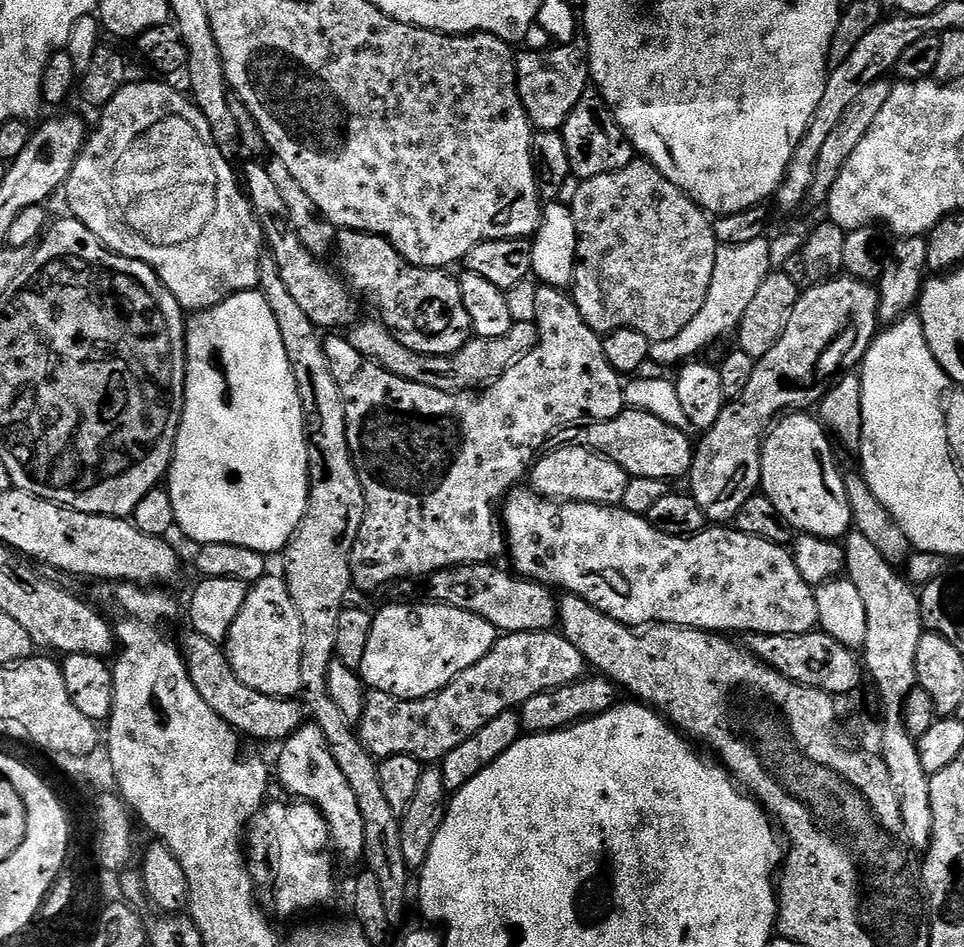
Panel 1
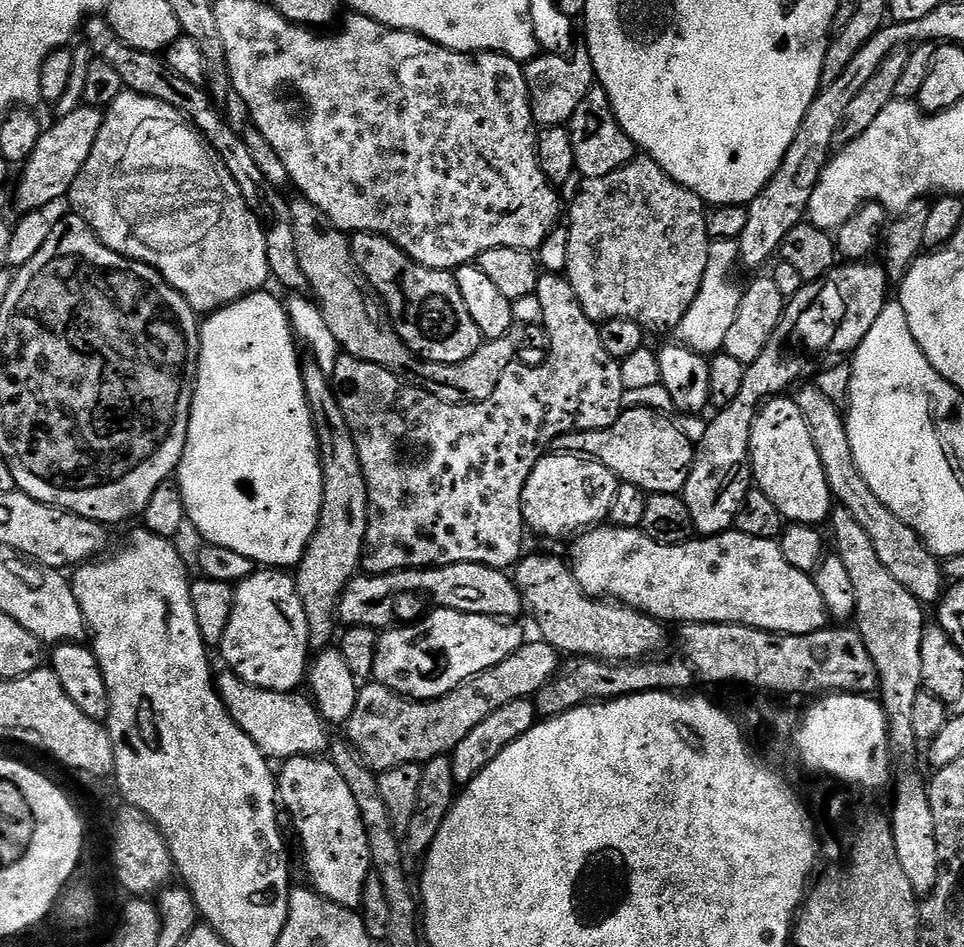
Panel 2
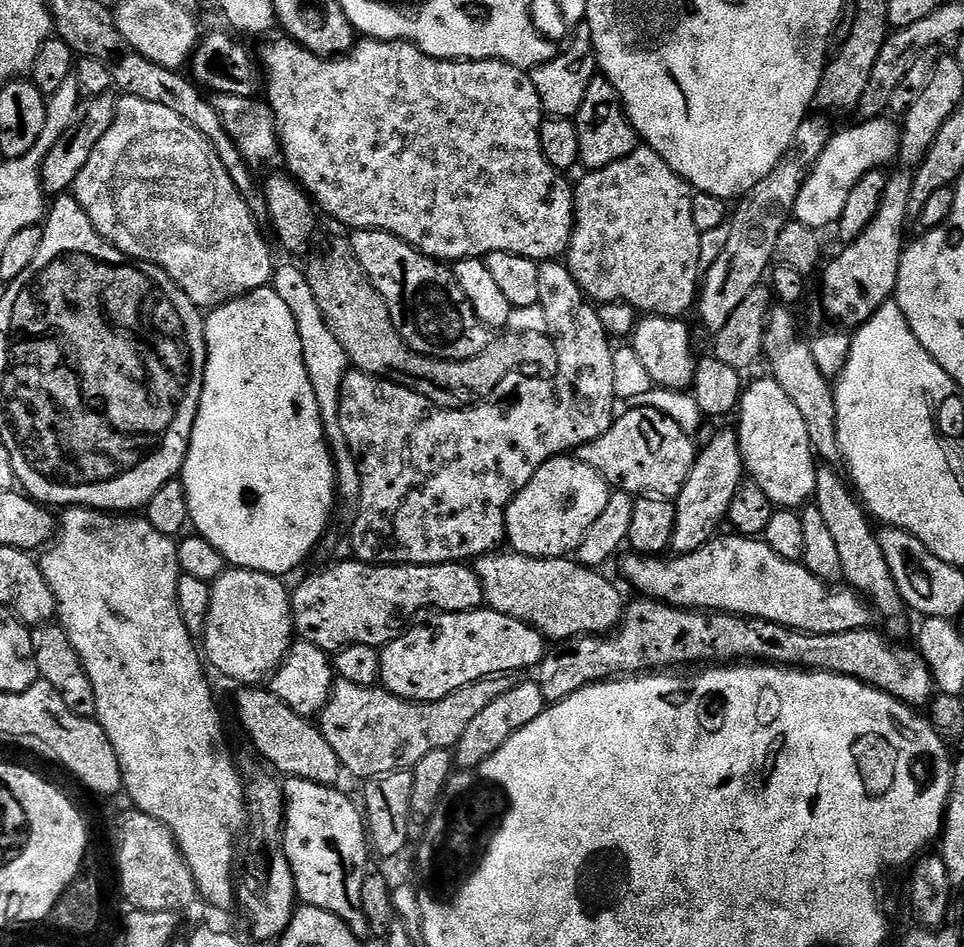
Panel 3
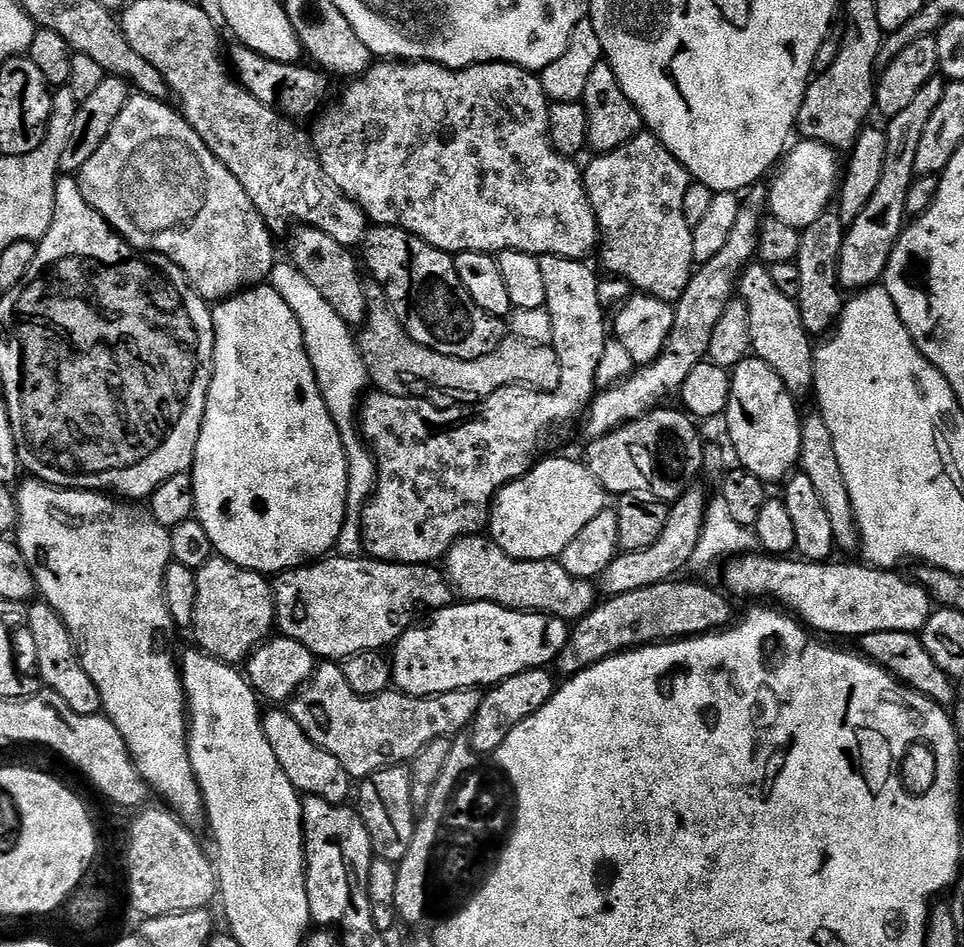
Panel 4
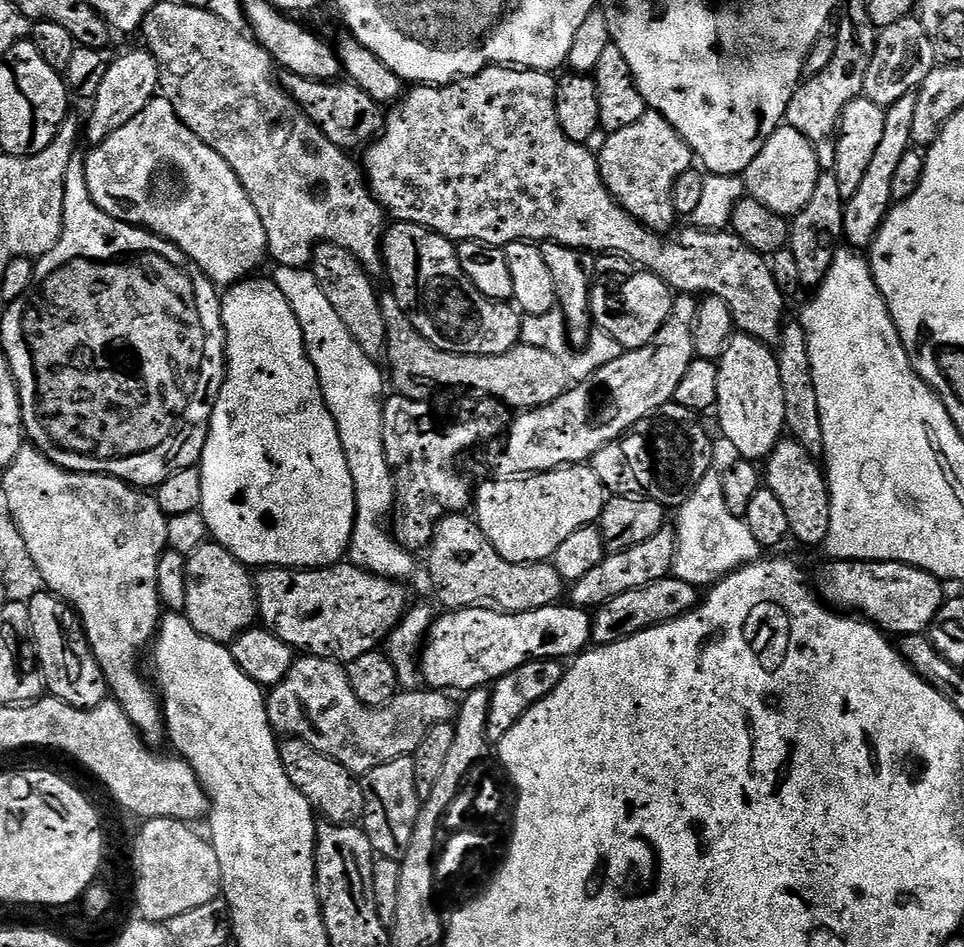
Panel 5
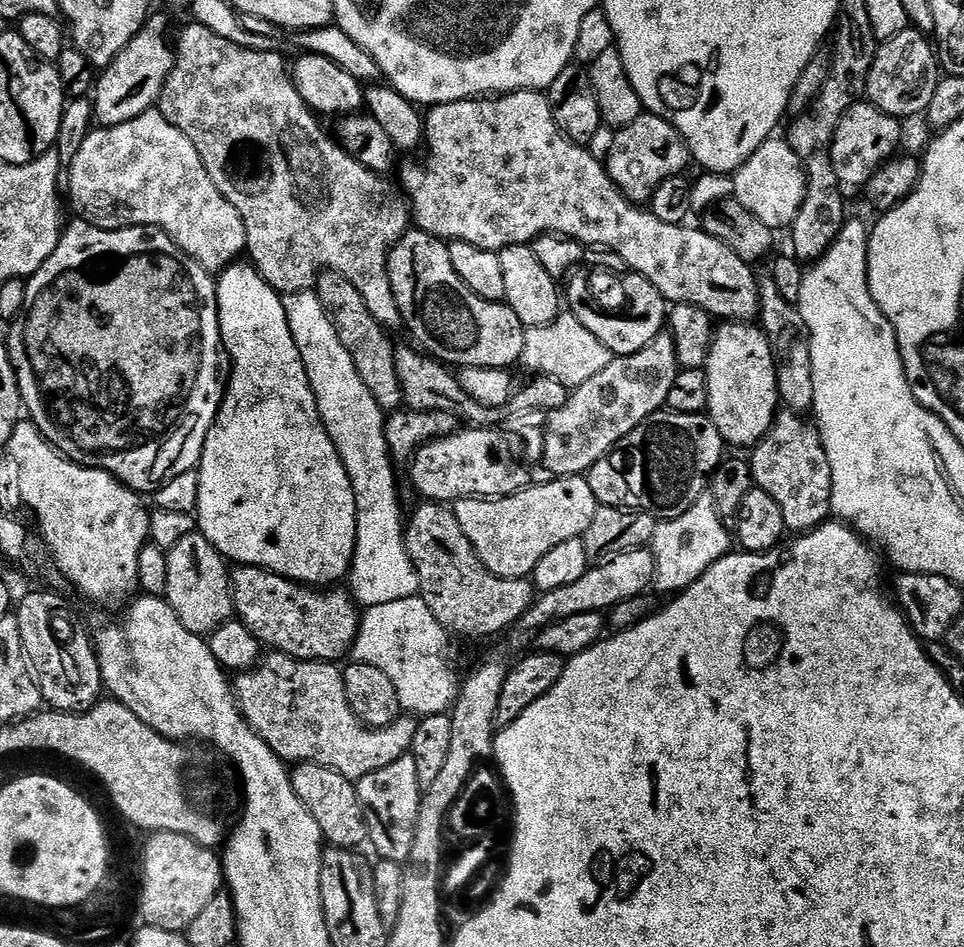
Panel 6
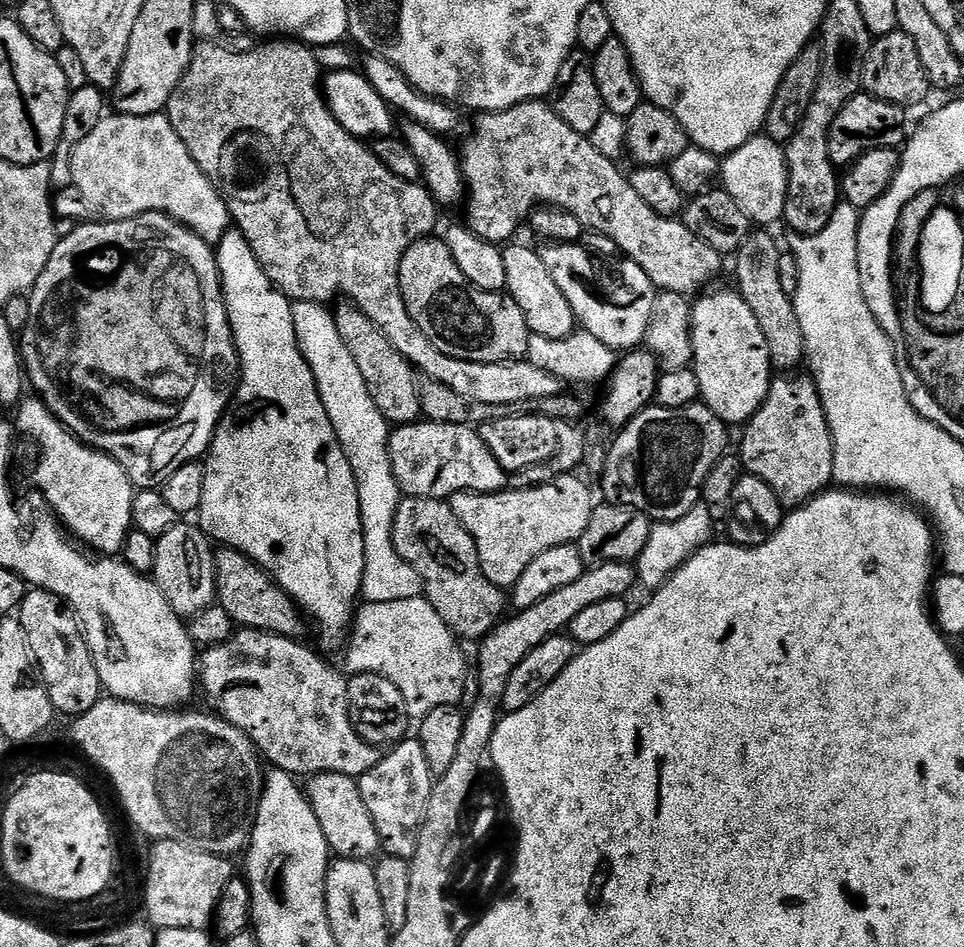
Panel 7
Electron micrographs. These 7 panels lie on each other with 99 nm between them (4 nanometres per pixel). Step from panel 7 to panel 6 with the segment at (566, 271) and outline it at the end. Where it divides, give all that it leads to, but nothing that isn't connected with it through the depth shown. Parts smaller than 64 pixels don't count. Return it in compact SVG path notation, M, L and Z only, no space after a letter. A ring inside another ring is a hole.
M632 274L629 277L626 280L626 296L630 302L631 300L634 302L634 312L632 316L628 317L611 316L613 314L611 311L597 310L590 303L587 287L579 288L578 285L572 284L568 288L573 302L577 304L577 308L574 308L577 319L584 324L586 330L590 330L591 334L598 338L599 342L602 342L603 346L606 346L607 350L612 352L613 357L629 356L642 350L658 333L665 331L666 328L666 313L669 311L670 305L664 295L643 276Z

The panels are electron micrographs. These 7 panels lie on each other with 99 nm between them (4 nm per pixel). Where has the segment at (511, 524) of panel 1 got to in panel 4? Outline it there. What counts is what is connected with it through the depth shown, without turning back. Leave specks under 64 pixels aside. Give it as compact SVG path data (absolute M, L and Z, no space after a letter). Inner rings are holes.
M745 554L727 561L723 569L723 587L733 597L753 596L756 599L753 601L775 602L783 606L789 613L799 617L813 633L825 632L828 636L853 638L890 631L919 634L932 617L932 597L920 584L909 577L908 581L906 577L899 576L899 571L873 568L864 562L805 562L800 558L756 555Z

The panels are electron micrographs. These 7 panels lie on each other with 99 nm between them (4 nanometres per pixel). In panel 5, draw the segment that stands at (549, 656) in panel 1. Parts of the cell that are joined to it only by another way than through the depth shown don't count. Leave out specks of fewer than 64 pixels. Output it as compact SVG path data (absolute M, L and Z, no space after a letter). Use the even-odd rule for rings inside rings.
M305 655L297 659L290 674L286 674L286 678L267 693L266 703L268 721L272 724L273 732L283 734L288 731L289 737L304 740L323 756L338 761L348 772L363 774L394 758L412 756L418 746L422 746L422 738L426 738L426 734L434 730L434 726L455 721L458 704L448 696L451 695L444 690L404 690L389 704L383 704L381 708L368 708L354 694L345 665L338 664L335 660Z

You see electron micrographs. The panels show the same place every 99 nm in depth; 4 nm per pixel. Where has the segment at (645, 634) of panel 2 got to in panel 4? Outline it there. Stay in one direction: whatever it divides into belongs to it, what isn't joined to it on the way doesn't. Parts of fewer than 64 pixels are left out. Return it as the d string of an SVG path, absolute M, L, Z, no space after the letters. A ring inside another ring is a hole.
M480 534L456 541L446 557L447 564L448 583L468 602L489 600L491 604L500 604L504 608L543 612L565 622L581 620L598 603L597 589L589 581L576 580L566 574L556 560L516 560Z

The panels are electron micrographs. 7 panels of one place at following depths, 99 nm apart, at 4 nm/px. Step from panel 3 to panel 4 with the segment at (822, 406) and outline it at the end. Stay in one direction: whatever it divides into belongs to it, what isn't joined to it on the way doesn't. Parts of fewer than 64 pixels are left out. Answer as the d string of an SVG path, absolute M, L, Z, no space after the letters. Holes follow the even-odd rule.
M753 262L744 269L738 285L738 296L750 322L750 342L755 359L766 362L793 397L811 397L816 383L814 340L802 326L802 314L795 300L786 298L778 286L774 286L771 271L763 263Z

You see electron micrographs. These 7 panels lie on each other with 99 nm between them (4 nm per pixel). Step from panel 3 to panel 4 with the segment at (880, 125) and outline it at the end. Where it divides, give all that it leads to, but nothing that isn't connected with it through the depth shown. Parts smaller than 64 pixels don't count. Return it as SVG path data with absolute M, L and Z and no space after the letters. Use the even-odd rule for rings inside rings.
M807 138L799 142L801 144L796 149L793 147L783 157L782 167L771 177L772 189L767 189L766 204L775 219L786 222L786 226L791 228L803 230L810 226L810 222L818 222L821 214L829 211L831 204L828 203L831 200L833 203L838 192L838 168L836 172L837 153L827 144Z

